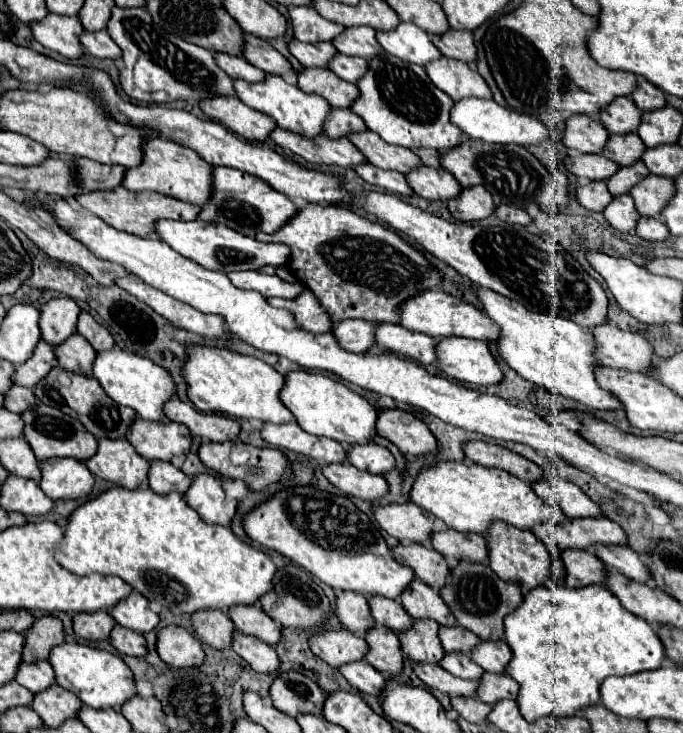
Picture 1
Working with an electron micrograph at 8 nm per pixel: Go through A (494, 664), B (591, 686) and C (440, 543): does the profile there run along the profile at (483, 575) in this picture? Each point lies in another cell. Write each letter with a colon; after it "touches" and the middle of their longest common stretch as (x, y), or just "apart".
A: touches (491, 639)
B: touches (508, 614)
C: touches (468, 559)

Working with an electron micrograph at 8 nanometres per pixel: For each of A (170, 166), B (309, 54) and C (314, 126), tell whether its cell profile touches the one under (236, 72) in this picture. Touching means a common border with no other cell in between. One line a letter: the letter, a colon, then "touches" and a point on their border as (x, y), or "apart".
A: apart
B: apart
C: touches (249, 81)

